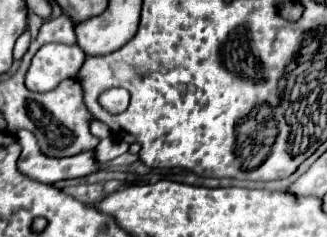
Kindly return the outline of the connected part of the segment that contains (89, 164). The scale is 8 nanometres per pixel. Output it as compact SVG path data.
M22 130L16 134L16 138L18 144L22 146L22 154L18 158L18 170L38 182L54 184L58 180L80 178L98 170L92 152L84 152L80 156L70 156L70 158L50 158L40 152L32 132Z

